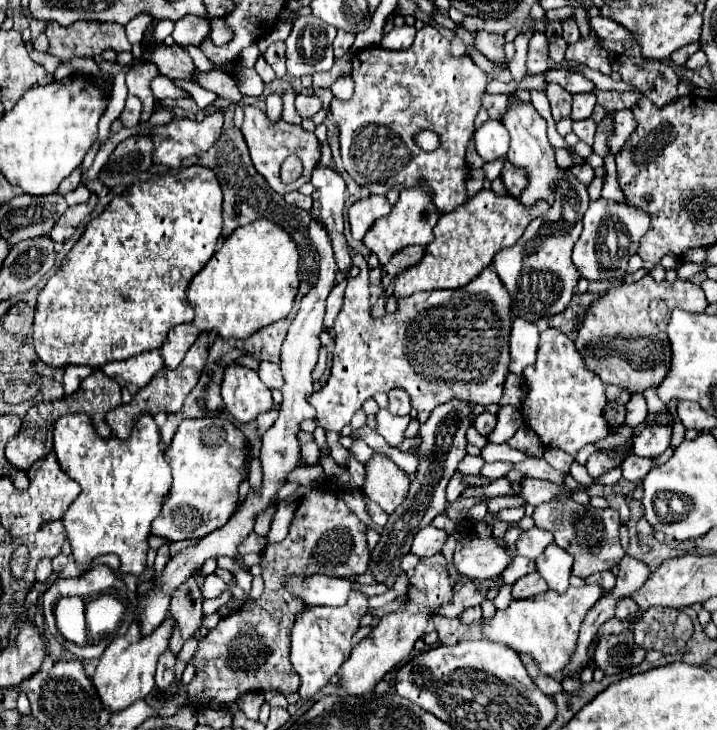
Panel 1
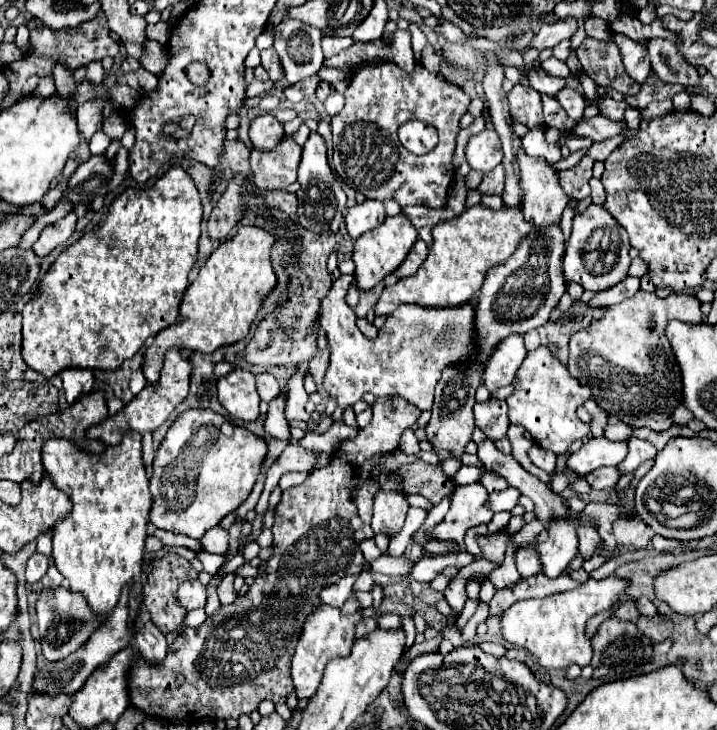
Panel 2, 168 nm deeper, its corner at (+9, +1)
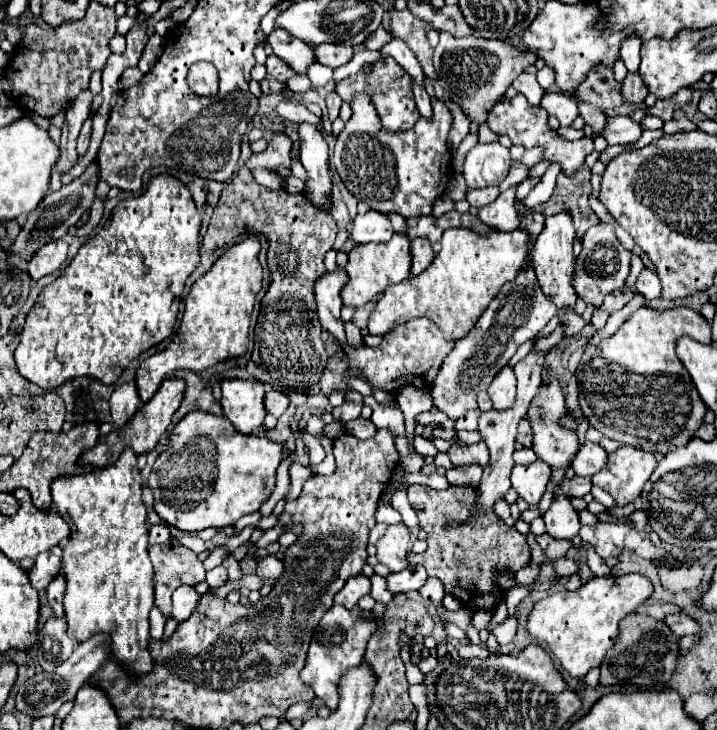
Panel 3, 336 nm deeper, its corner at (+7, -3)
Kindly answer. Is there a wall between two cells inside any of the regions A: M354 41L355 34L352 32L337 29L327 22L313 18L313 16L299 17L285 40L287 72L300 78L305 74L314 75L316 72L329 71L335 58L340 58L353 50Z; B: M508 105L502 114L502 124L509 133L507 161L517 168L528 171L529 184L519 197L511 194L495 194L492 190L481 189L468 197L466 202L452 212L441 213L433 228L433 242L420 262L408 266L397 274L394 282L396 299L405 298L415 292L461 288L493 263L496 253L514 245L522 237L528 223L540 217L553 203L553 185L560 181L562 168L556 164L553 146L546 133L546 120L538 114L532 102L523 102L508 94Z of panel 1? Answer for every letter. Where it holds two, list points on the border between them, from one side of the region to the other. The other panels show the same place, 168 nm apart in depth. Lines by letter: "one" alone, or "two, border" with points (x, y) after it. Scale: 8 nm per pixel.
A: two, border (337, 29), (332, 41), (332, 54), (335, 57)
B: two, border (519, 196), (519, 199), (526, 205), (532, 205), (541, 198), (549, 204)

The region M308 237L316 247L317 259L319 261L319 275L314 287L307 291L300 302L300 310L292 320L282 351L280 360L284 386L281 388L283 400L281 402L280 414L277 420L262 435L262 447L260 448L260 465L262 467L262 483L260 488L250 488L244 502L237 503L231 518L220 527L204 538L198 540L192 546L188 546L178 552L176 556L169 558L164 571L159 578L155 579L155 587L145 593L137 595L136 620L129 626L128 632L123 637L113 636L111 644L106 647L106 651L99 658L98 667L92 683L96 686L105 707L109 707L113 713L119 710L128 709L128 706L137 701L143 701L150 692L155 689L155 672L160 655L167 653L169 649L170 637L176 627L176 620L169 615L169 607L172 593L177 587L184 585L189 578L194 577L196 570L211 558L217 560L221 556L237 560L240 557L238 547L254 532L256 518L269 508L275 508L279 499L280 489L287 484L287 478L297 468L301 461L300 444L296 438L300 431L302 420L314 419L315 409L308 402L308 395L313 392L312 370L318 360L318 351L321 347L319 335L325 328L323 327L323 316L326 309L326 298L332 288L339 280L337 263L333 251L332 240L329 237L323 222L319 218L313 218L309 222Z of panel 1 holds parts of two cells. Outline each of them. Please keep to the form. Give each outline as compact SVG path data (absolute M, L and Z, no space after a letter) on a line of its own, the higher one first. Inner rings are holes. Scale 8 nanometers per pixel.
M312 217L307 230L308 237L310 237L313 246L316 247L319 275L314 287L309 289L307 294L302 297L299 304L300 310L298 310L296 317L292 320L285 337L286 340L282 344L279 363L281 363L284 378L284 386L281 388L283 400L277 420L262 435L262 447L260 448L259 457L262 467L260 488L250 488L250 492L248 492L244 502L237 503L231 518L219 530L214 530L195 544L192 544L192 546L188 546L178 552L176 556L170 557L164 571L159 578L154 580L155 587L149 593L145 593L145 595L137 595L138 612L136 612L136 620L139 621L144 635L151 634L166 619L169 615L172 593L177 587L184 585L184 582L189 580L189 578L194 577L196 570L201 568L204 562L211 558L217 560L221 556L229 556L229 558L234 560L239 559L238 547L254 532L256 518L269 508L277 506L280 489L283 489L284 485L287 484L288 475L293 473L294 469L297 468L298 462L301 461L301 445L296 435L300 431L302 420L315 418L315 409L307 398L313 392L311 375L321 347L319 335L325 330L322 319L325 316L326 298L328 298L328 294L331 293L330 291L339 280L332 240L323 222L319 218Z
M168 615L151 634L142 634L139 621L134 620L123 637L113 636L111 644L101 654L96 673L91 678L105 707L109 707L113 713L128 709L135 702L143 701L155 689L156 667L160 655L164 655L169 649L175 627L176 620Z

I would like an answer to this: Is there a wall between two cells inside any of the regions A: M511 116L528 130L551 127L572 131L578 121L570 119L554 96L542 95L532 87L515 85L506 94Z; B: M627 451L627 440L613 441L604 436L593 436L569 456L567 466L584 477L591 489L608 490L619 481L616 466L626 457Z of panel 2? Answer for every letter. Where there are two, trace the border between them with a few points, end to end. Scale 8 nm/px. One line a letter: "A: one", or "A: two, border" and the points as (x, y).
A: two, border (542, 95), (541, 112), (546, 126)
B: two, border (615, 467), (606, 465), (595, 468), (584, 477)

